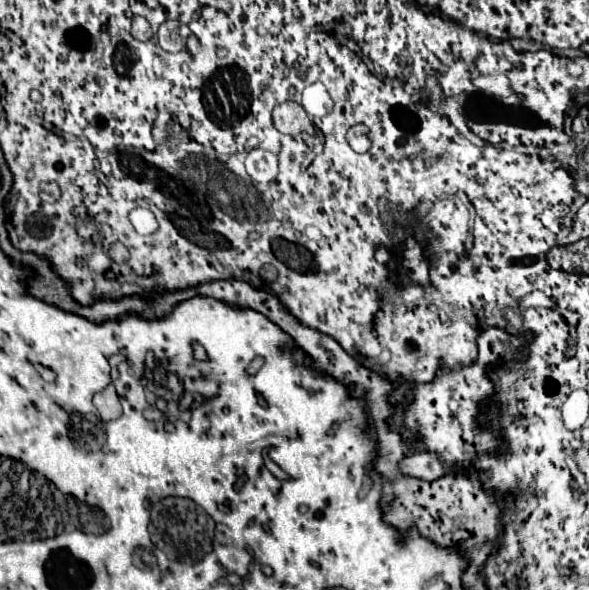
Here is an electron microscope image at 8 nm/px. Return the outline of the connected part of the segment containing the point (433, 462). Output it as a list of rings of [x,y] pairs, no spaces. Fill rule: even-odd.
[[[417,453],[417,455],[411,455],[407,457],[403,463],[401,463],[401,471],[403,473],[409,473],[409,475],[415,475],[415,477],[421,477],[421,479],[429,479],[429,481],[435,481],[441,473],[443,473],[443,467],[439,465],[439,461],[435,459],[435,455],[429,455],[429,453]]]

